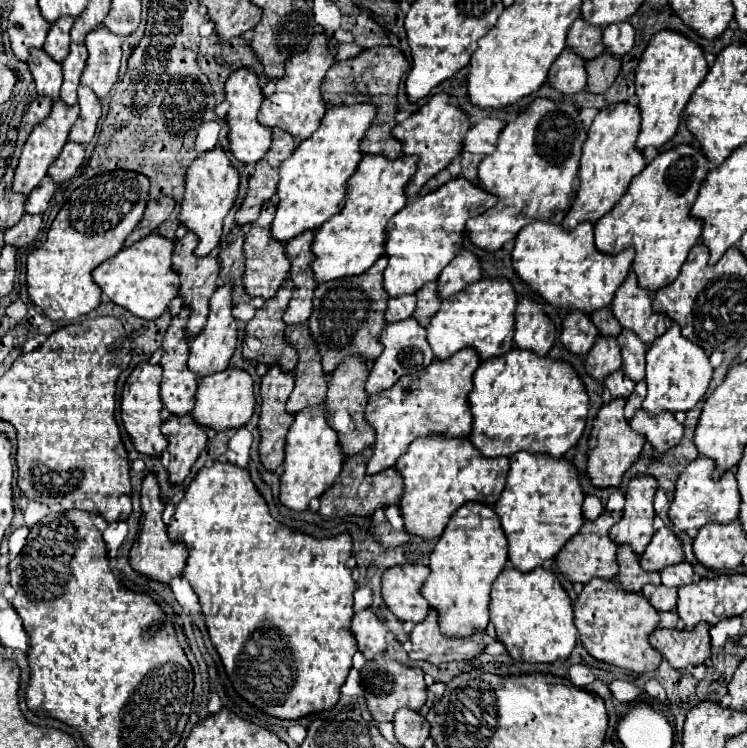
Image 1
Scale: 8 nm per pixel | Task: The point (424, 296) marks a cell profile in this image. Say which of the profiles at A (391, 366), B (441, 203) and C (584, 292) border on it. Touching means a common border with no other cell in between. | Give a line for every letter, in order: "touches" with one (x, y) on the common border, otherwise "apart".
A: touches (417, 322)
B: touches (423, 286)
C: apart

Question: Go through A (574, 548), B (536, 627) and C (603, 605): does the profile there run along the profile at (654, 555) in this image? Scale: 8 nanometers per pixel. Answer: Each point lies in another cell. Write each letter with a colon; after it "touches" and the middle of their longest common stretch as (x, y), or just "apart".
A: apart
B: apart
C: apart

